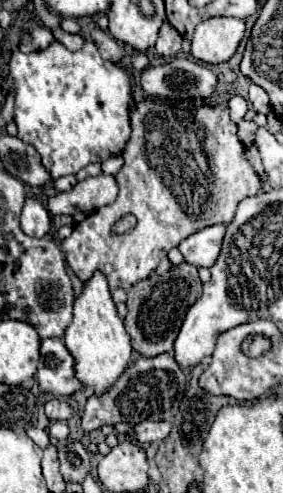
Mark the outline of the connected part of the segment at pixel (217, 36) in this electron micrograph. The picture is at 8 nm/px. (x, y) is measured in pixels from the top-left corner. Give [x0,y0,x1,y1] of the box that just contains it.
[192,17,244,63]

